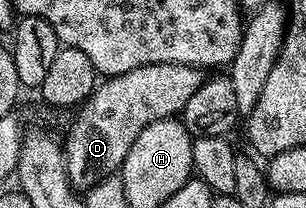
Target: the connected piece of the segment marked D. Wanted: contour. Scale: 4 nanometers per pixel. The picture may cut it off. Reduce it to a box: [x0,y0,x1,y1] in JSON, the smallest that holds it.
[62,63,206,191]

